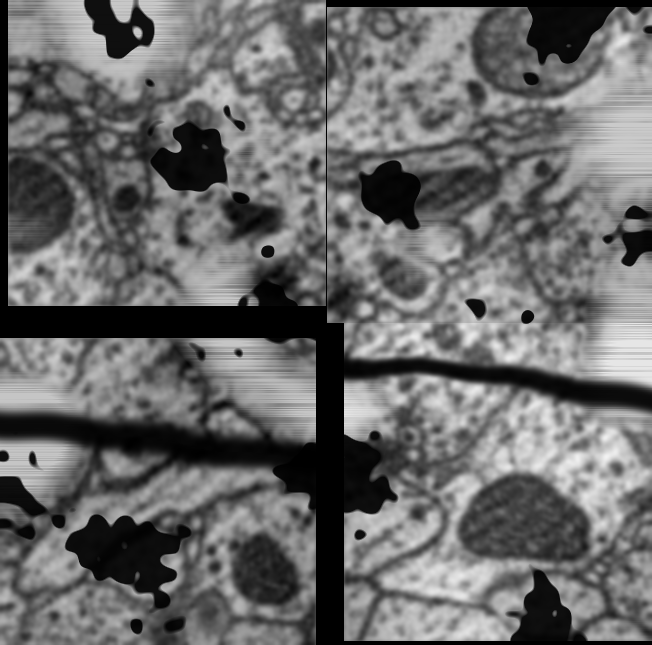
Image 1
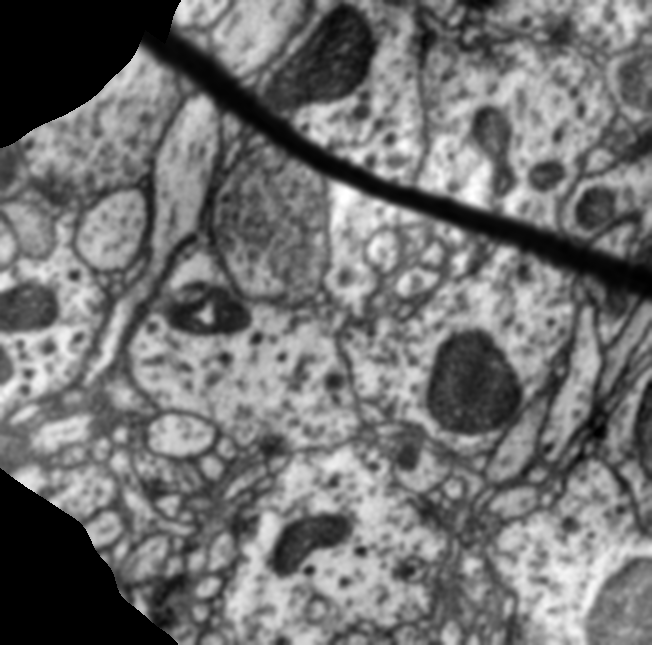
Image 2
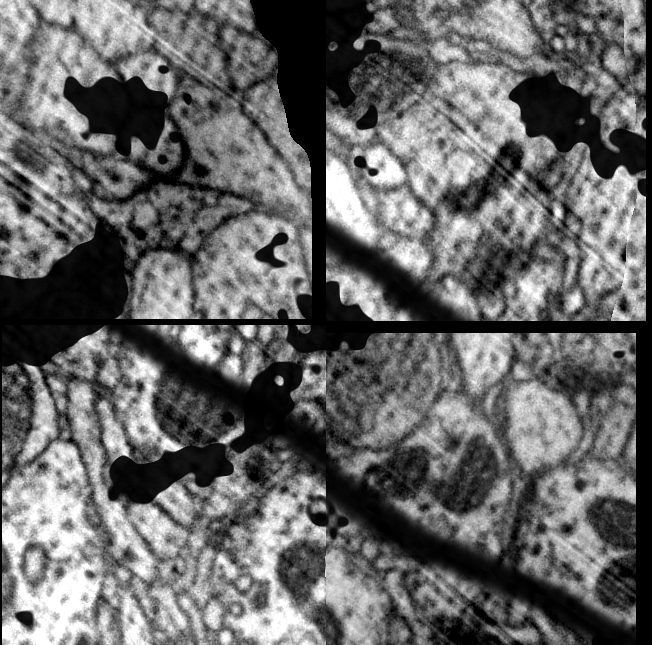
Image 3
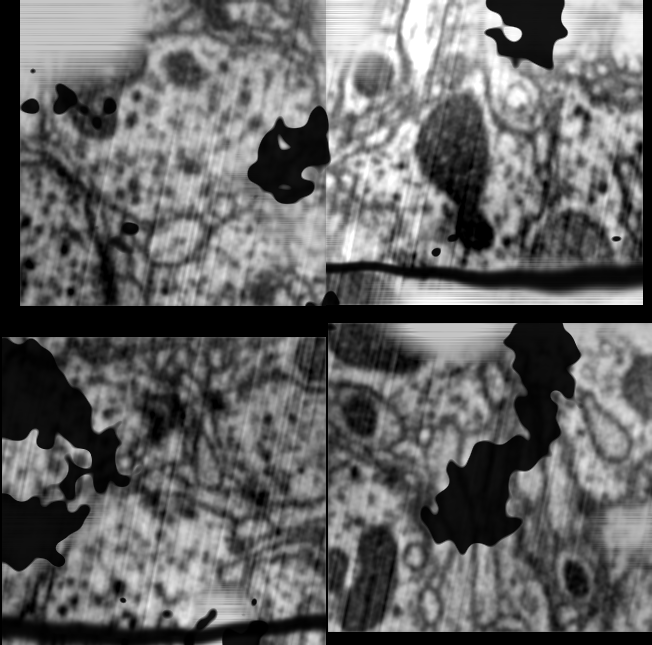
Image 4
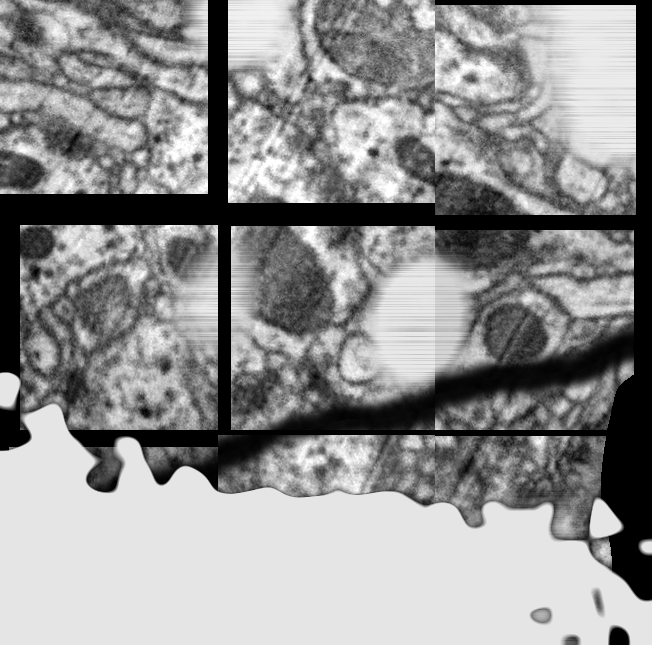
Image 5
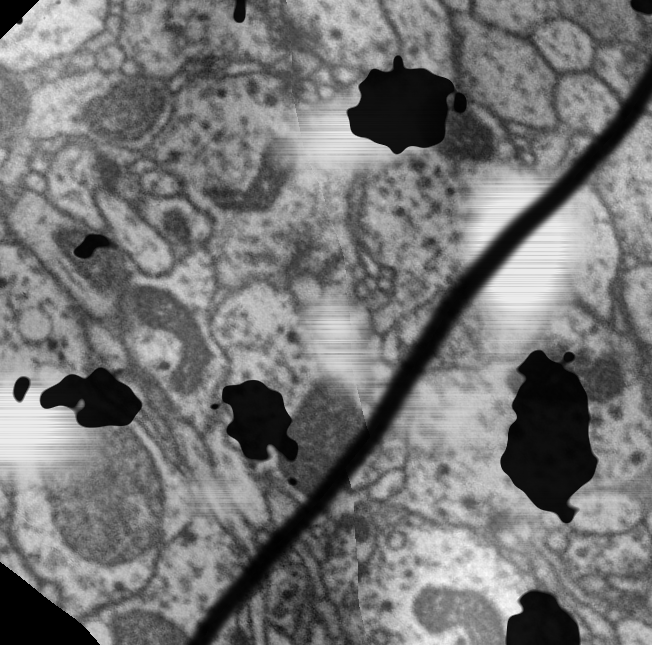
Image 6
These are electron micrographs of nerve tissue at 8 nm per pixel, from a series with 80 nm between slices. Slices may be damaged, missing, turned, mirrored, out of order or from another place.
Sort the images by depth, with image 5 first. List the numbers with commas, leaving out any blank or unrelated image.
5, 4, 3, 6, 2, 1

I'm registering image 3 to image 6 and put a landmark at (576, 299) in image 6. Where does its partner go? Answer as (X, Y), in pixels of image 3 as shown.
(458, 402)

